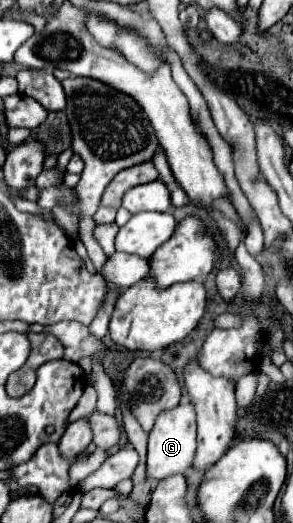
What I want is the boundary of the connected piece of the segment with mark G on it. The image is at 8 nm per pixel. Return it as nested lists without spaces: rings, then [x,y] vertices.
[[[180,403],[172,411],[162,411],[156,419],[154,429],[148,435],[148,459],[146,459],[146,477],[154,481],[162,481],[170,475],[184,473],[194,459],[196,451],[196,415],[192,403]]]

